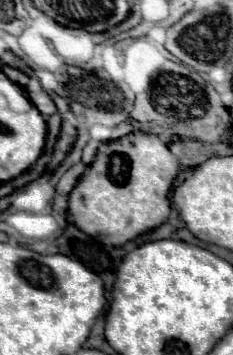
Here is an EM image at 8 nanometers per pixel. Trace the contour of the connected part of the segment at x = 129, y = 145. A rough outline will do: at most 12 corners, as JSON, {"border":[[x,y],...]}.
{"border":[[158,135],[102,143],[70,191],[80,231],[124,245],[170,215]]}

